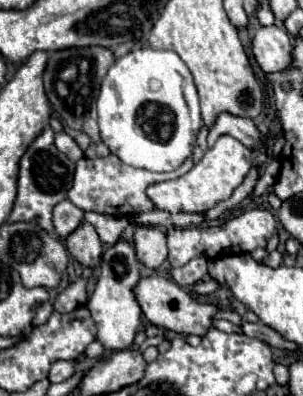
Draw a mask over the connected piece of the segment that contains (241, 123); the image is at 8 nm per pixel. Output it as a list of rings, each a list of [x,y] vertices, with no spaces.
[[[222,113],[216,119],[216,125],[210,129],[210,133],[208,133],[208,147],[212,147],[216,143],[216,139],[222,137],[222,135],[230,135],[230,137],[238,139],[248,149],[254,149],[256,145],[262,143],[262,133],[258,131],[258,127],[254,125],[252,119],[232,117],[228,113]]]

